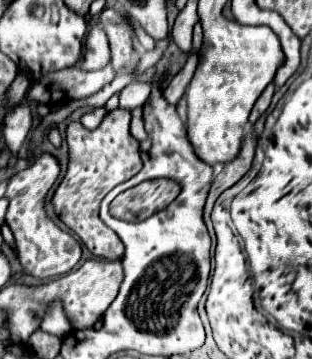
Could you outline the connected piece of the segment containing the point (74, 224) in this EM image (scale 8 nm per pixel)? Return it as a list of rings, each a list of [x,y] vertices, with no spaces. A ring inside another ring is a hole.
[[[115,109],[115,111],[107,113],[105,119],[103,119],[103,123],[101,123],[95,131],[85,129],[79,121],[69,123],[69,127],[67,127],[69,165],[67,165],[67,173],[63,175],[61,183],[57,185],[57,189],[55,189],[53,197],[51,197],[51,205],[53,205],[55,213],[57,213],[57,217],[87,245],[87,249],[89,249],[93,255],[105,257],[105,259],[121,259],[121,257],[123,257],[123,243],[121,243],[121,239],[117,239],[117,233],[115,233],[115,231],[111,231],[109,227],[105,227],[105,223],[101,223],[97,205],[101,203],[101,199],[103,199],[117,183],[123,183],[125,179],[133,177],[133,175],[141,169],[139,141],[131,135],[129,123],[131,123],[131,113],[125,111],[125,109]]]

